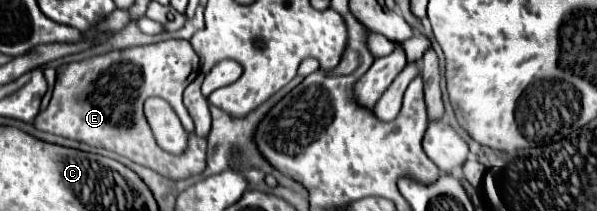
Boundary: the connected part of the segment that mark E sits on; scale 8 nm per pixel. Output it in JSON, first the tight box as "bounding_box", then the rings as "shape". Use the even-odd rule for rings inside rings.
{"bounding_box":[33,40,207,180],"shape":[[[165,40],[147,46],[113,50],[81,62],[65,64],[57,70],[55,94],[41,114],[33,120],[37,130],[63,138],[79,140],[89,146],[113,150],[141,166],[155,170],[171,180],[197,176],[205,170],[207,140],[193,134],[195,124],[183,106],[183,90],[199,68],[199,56],[187,40]],[[151,96],[165,98],[177,112],[191,142],[183,154],[169,154],[157,146],[143,114],[143,102]]]}

